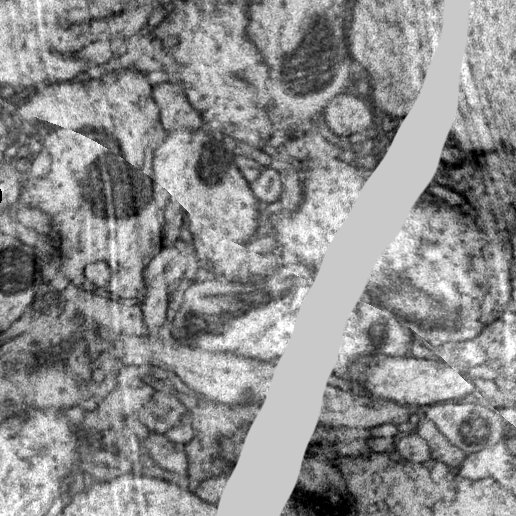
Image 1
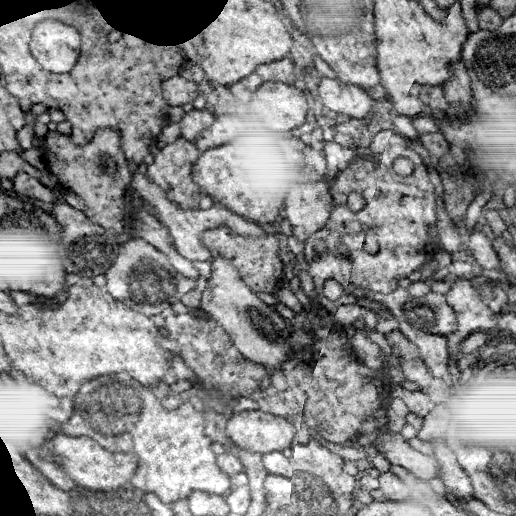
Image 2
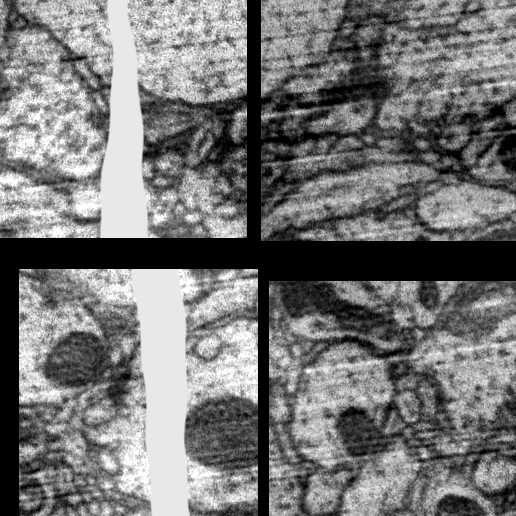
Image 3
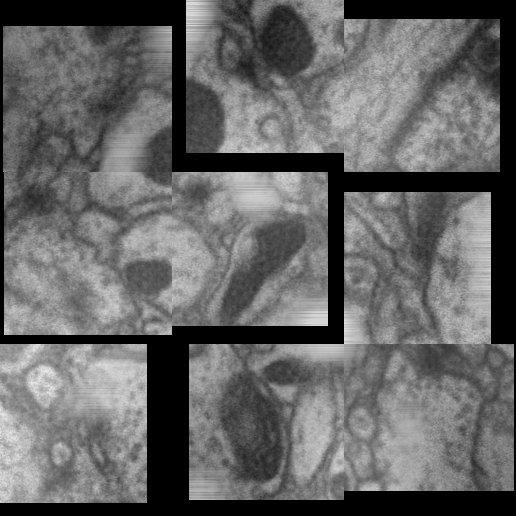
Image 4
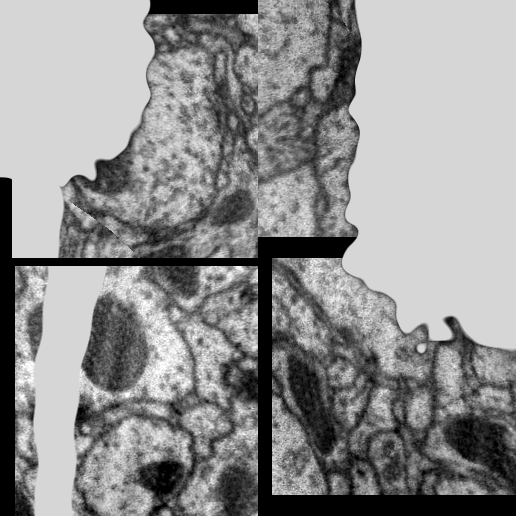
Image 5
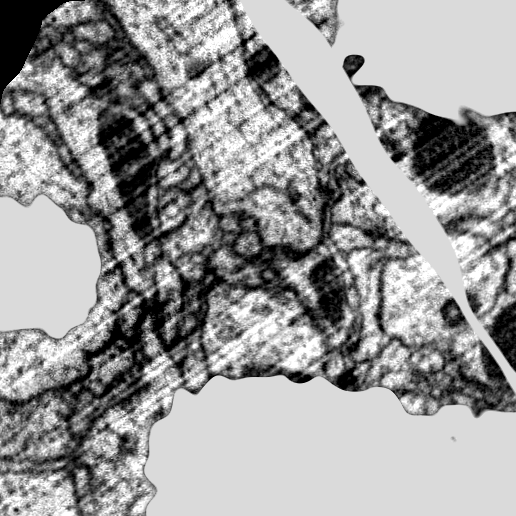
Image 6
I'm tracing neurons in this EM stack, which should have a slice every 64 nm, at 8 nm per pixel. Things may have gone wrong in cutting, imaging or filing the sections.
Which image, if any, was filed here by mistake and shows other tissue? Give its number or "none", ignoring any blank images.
2

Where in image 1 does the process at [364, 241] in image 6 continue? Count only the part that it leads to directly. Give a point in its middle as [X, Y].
[154, 308]

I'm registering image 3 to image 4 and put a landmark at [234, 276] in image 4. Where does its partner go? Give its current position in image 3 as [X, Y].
[342, 329]

